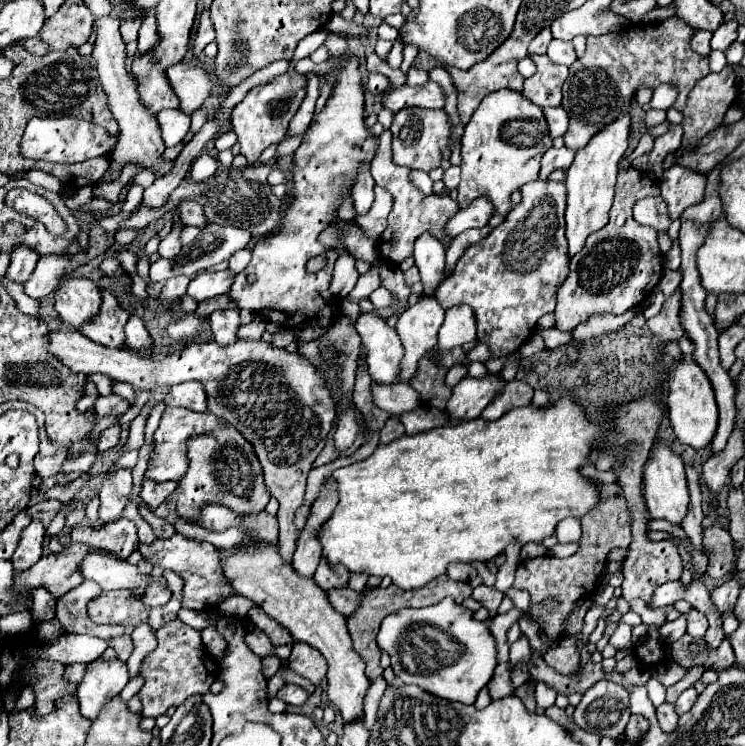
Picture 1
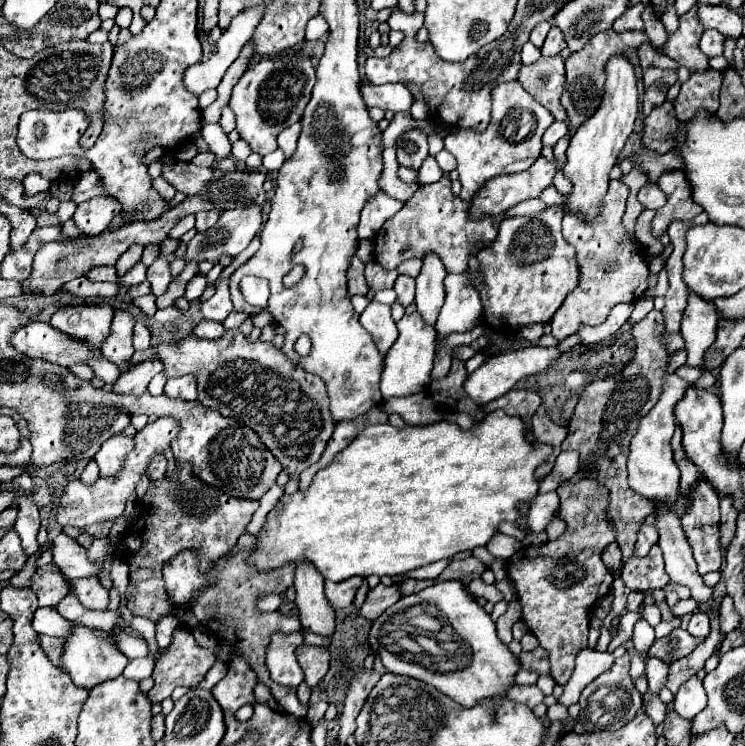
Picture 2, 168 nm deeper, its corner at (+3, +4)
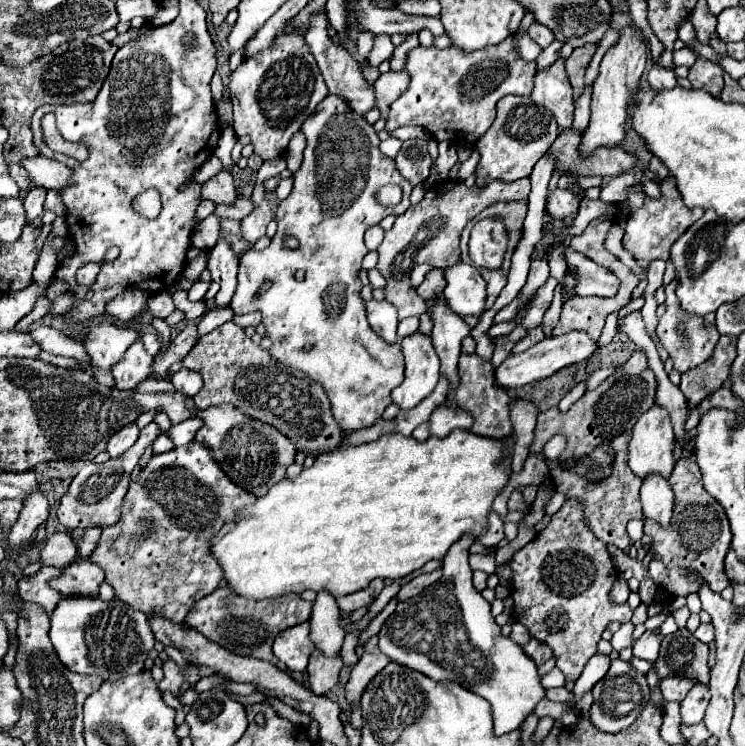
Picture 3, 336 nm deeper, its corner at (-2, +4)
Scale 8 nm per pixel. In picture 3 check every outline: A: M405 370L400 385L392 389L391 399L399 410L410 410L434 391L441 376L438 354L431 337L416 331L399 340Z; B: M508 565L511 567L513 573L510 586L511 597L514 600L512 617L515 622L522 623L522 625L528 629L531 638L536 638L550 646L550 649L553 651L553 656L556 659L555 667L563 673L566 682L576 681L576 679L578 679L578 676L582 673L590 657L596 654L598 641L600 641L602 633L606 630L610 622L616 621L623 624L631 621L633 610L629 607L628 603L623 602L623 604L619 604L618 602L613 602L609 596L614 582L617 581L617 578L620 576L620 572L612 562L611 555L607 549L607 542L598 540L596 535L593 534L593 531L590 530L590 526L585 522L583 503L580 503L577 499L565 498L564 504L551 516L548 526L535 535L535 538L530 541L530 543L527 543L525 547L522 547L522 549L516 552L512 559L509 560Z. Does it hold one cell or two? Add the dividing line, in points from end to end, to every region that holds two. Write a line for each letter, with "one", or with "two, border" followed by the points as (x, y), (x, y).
A: one
B: one

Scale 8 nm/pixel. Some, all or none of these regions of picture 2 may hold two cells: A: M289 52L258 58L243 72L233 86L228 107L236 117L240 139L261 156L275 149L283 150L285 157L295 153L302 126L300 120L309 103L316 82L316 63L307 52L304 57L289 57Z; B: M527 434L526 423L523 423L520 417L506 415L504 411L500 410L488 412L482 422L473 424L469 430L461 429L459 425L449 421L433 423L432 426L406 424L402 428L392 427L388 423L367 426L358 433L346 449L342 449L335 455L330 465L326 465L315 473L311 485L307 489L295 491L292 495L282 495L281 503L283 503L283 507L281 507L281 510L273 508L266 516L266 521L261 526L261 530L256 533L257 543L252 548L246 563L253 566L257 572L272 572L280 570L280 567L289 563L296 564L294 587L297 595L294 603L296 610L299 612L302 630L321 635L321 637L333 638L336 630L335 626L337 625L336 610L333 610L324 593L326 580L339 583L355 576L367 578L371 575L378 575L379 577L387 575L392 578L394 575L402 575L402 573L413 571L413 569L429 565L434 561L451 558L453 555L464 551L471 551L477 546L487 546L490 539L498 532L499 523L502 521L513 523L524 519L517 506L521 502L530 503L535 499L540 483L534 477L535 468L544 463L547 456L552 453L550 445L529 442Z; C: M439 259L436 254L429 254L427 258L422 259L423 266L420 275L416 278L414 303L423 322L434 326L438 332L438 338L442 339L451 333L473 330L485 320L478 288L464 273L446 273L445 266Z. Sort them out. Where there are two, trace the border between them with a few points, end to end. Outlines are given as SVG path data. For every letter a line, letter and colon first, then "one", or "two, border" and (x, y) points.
A: two, border (299, 122), (290, 124), (277, 136), (276, 143), (278, 148)
B: two, border (296, 564), (300, 559), (306, 560), (326, 579)
C: two, border (448, 274), (443, 280), (445, 298), (434, 325)

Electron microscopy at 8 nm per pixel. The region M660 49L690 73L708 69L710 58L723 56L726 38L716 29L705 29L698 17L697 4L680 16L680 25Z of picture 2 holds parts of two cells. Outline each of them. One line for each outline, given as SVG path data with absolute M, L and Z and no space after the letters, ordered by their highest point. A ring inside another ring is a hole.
M697 4L680 16L680 25L675 33L668 34L668 40L660 49L680 66L689 69L690 73L708 69L710 57L707 57L700 48L700 39L705 32L698 17Z
M706 29L700 39L700 48L707 57L723 56L726 38L716 29Z

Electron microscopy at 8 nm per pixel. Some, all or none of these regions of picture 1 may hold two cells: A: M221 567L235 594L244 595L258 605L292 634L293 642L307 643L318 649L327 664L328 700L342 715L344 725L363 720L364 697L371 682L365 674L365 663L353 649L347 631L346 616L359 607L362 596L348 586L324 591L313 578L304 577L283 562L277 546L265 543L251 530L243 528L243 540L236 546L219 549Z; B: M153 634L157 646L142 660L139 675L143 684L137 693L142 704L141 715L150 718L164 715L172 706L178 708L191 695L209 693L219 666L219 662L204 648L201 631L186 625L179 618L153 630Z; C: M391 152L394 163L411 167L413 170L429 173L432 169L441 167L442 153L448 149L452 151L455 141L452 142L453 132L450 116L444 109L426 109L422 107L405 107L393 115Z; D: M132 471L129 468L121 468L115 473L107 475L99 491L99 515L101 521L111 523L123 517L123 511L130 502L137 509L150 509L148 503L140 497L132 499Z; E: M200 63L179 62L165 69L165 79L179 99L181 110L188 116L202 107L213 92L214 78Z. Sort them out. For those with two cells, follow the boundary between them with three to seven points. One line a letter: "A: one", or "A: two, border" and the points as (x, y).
A: two, border (325, 591), (329, 604), (345, 616)
B: one
C: one
D: one
E: one

